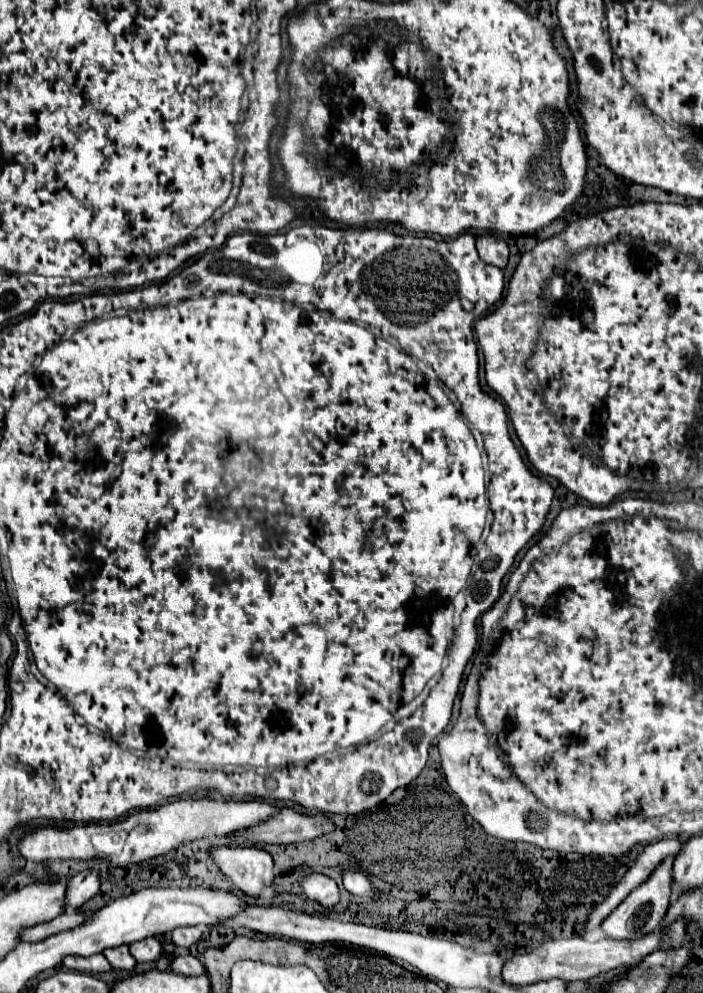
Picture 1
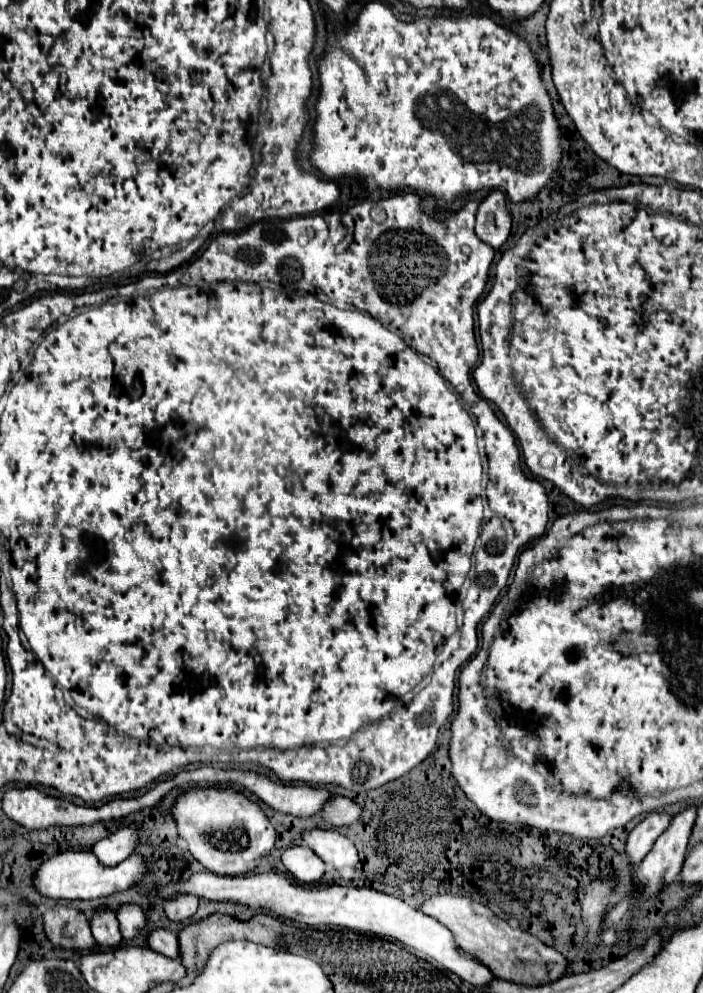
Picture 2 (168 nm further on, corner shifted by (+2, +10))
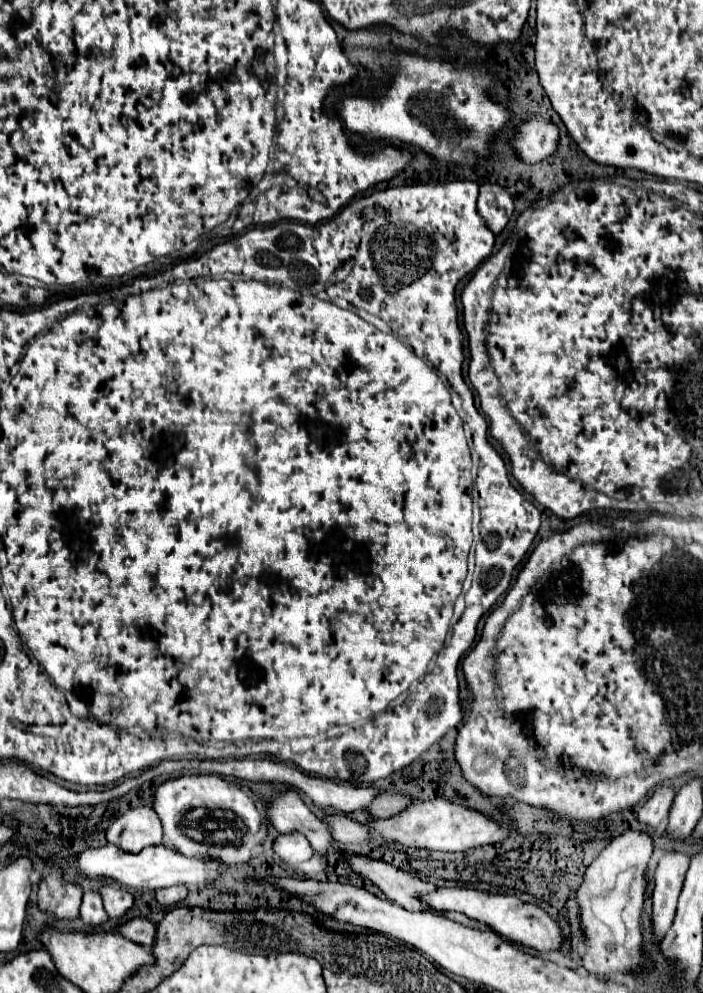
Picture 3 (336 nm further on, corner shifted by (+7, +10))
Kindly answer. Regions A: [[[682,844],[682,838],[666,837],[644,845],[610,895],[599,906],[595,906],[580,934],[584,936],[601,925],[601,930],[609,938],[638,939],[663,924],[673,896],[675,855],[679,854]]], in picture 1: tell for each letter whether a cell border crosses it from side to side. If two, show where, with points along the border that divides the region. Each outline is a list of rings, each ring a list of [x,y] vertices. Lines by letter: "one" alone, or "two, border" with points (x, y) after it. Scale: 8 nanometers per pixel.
A: two, border (674, 855), (671, 853), (666, 855), (601, 924)

